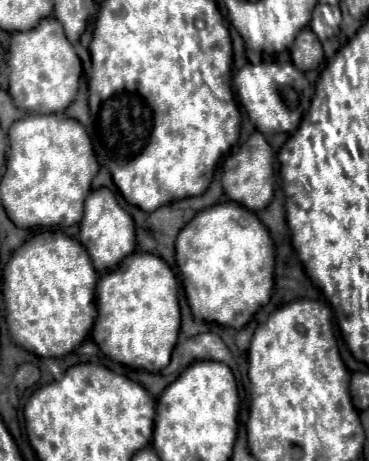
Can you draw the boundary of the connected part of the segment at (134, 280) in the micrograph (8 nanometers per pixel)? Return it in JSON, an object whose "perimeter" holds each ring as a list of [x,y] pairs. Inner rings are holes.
{"perimeter":[[[134,252],[98,282],[98,318],[92,338],[98,348],[124,366],[160,372],[170,362],[170,352],[180,330],[176,276],[168,264],[152,254]]]}

